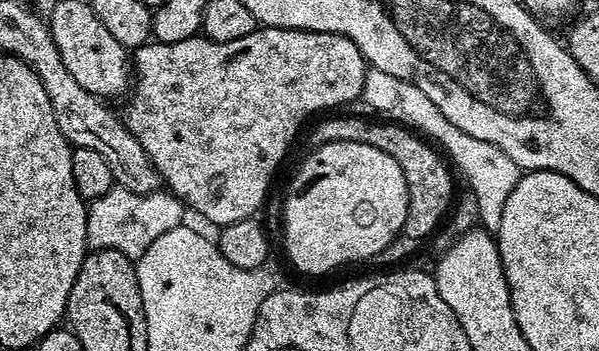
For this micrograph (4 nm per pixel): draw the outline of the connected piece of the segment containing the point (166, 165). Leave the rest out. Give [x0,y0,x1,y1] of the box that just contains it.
[124,26,368,225]

